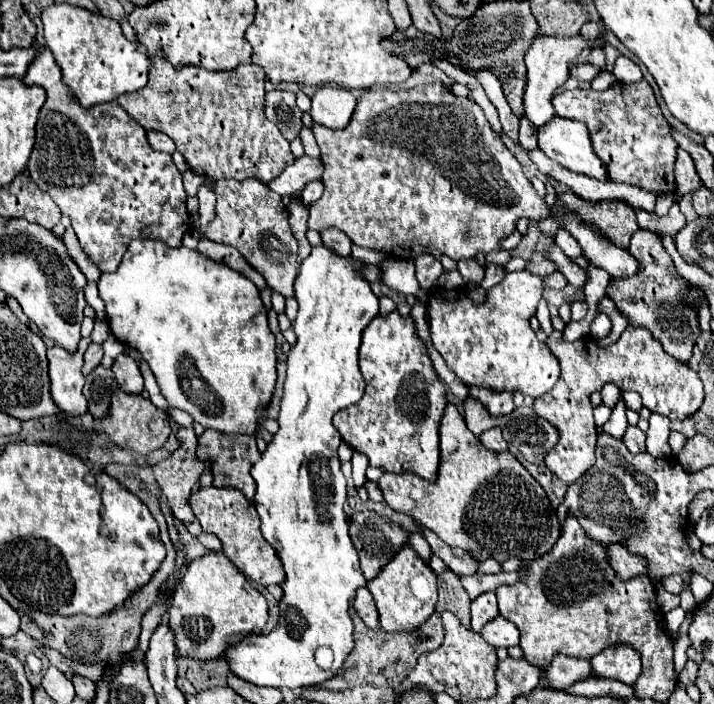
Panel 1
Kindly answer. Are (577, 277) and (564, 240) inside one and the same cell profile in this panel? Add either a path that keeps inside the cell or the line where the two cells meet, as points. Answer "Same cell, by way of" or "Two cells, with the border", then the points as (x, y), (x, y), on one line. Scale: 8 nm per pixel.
Two cells, with the border (554, 244), (556, 244), (570, 259), (573, 259)

